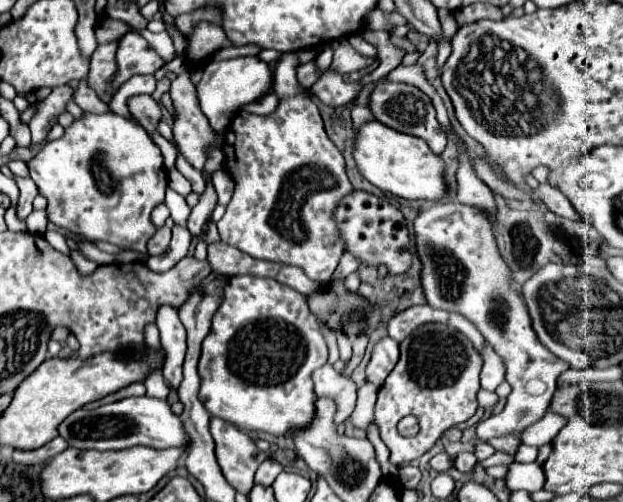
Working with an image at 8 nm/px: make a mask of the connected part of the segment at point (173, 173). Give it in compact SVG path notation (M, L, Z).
M171 168L167 170L167 178L169 178L169 188L173 188L177 194L186 197L191 192L191 184L189 180L177 170L177 168Z

